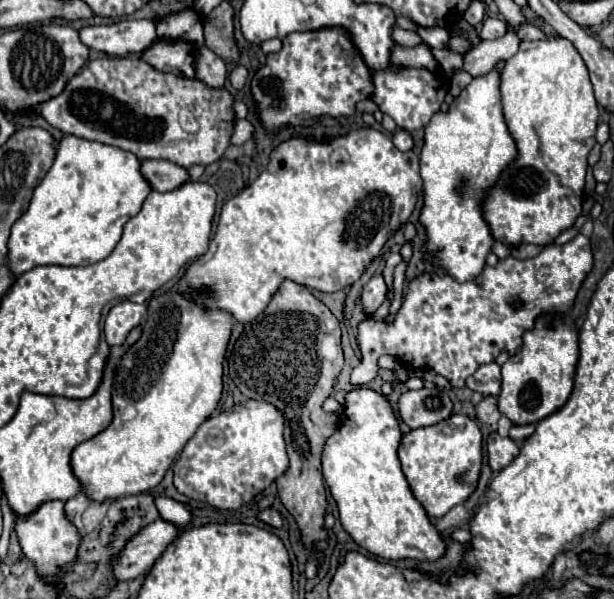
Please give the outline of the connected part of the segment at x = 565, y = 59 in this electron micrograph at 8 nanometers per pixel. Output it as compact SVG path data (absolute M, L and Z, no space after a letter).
M565 38L549 40L523 40L519 52L507 60L501 74L503 92L503 116L507 128L517 144L517 158L499 174L497 182L487 190L481 210L491 234L497 242L513 248L519 244L553 244L555 238L569 230L579 218L583 206L583 188L587 174L587 156L595 144L597 128L597 100L589 82L587 66L579 52Z

